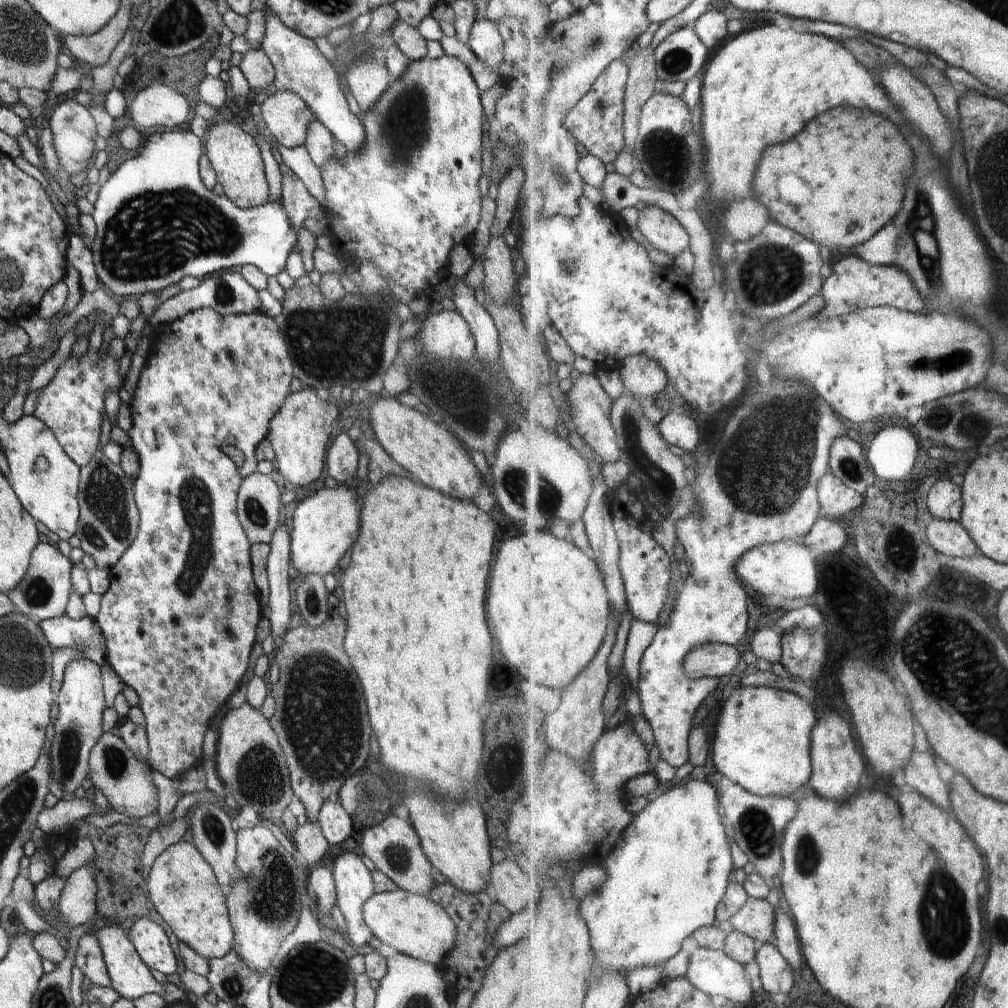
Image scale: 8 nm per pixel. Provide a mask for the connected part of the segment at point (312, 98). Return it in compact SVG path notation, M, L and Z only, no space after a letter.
M258 6L264 12L266 32L259 49L270 58L276 72L274 86L278 92L294 92L304 104L314 112L316 120L320 121L347 148L347 152L356 154L360 146L366 144L366 132L360 117L354 115L341 89L336 66L330 63L316 48L313 40L294 32L289 26L284 26L280 18L267 7Z

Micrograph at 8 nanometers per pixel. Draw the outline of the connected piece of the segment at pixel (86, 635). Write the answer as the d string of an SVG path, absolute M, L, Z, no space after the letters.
M64 614L58 618L36 621L36 624L44 632L50 650L76 648L100 667L109 664L104 636L95 619L87 616L81 620L72 620Z

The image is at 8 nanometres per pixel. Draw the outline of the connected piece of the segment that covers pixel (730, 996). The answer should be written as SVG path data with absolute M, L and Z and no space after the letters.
M702 947L696 949L690 960L688 978L698 988L710 994L710 996L725 996L729 1002L744 1007L754 1000L754 984L748 976L746 965L738 962L732 955L728 956L725 950Z

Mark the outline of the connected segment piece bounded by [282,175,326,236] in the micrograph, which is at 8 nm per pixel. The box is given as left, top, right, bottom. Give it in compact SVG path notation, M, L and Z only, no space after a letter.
M296 175L282 177L282 203L290 226L296 230L296 236L306 218L320 220L326 217L324 207L308 192Z

